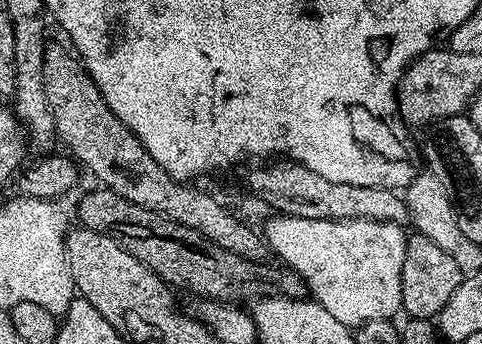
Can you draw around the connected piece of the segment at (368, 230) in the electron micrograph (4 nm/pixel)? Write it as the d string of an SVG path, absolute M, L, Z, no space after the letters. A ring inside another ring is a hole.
M285 215L271 216L264 228L266 244L278 252L287 270L298 274L310 288L309 296L320 302L324 308L340 319L340 323L351 327L363 325L366 321L381 321L393 318L394 312L402 309L402 272L404 251L408 233L401 224L393 221L329 221L328 219L300 219Z

